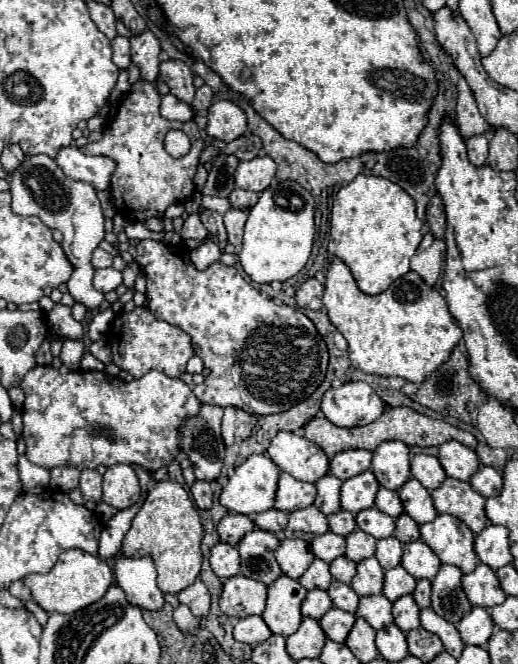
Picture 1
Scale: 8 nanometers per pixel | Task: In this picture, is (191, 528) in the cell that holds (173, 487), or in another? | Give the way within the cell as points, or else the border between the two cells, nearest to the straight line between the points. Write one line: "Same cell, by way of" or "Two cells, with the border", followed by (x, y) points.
Same cell, by way of (192, 527)

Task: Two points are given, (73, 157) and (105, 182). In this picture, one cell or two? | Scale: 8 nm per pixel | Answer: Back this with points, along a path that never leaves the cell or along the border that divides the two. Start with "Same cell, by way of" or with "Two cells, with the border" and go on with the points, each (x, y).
Same cell, by way of (101, 170)

